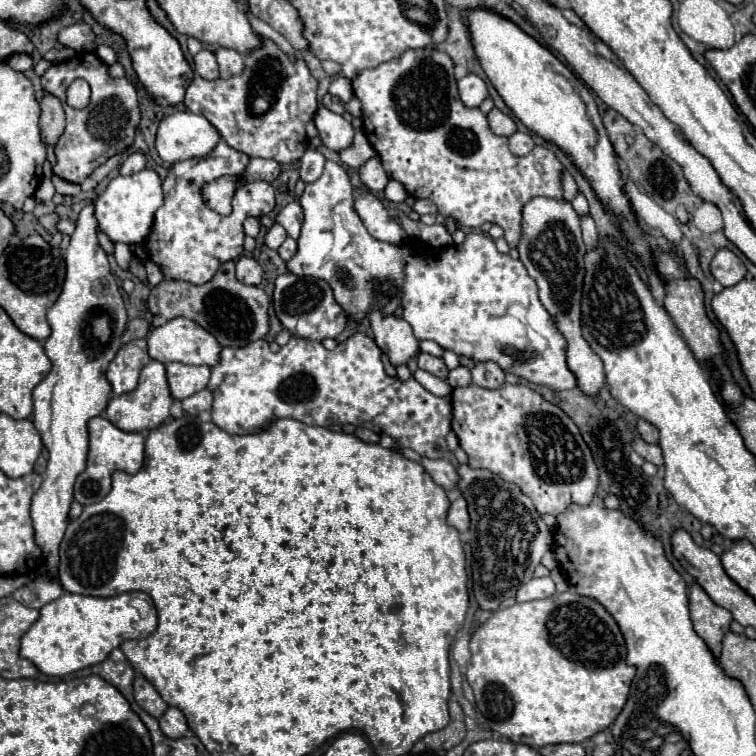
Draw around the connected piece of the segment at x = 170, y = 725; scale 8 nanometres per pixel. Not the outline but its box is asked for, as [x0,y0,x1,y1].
[160,708,188,738]

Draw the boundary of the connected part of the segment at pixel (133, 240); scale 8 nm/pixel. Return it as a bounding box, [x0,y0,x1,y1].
[94,168,162,244]

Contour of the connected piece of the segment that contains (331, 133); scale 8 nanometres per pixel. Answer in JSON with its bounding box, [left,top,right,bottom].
[314,106,354,152]

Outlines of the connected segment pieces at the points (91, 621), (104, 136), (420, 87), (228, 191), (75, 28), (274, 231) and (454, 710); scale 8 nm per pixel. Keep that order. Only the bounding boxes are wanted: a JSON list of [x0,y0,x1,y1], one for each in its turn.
[[20,592,156,676],[42,52,140,184],[352,48,562,248],[202,178,238,214],[58,24,94,52],[266,224,286,250],[422,700,466,752]]

